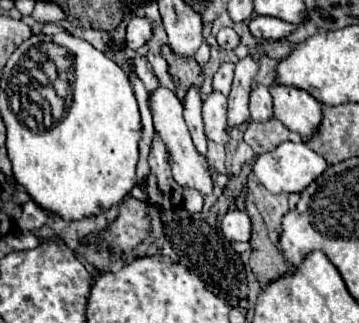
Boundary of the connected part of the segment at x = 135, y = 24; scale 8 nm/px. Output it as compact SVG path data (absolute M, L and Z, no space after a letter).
M132 16L126 26L126 44L132 50L138 50L152 36L152 24L142 16Z

